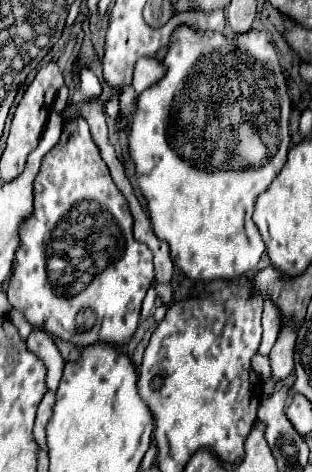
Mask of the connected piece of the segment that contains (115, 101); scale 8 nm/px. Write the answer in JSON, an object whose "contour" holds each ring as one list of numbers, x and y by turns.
{"contour":[[113,92,112,95,106,100,104,104,105,113,111,118,116,118,120,112,120,94,119,92]]}

